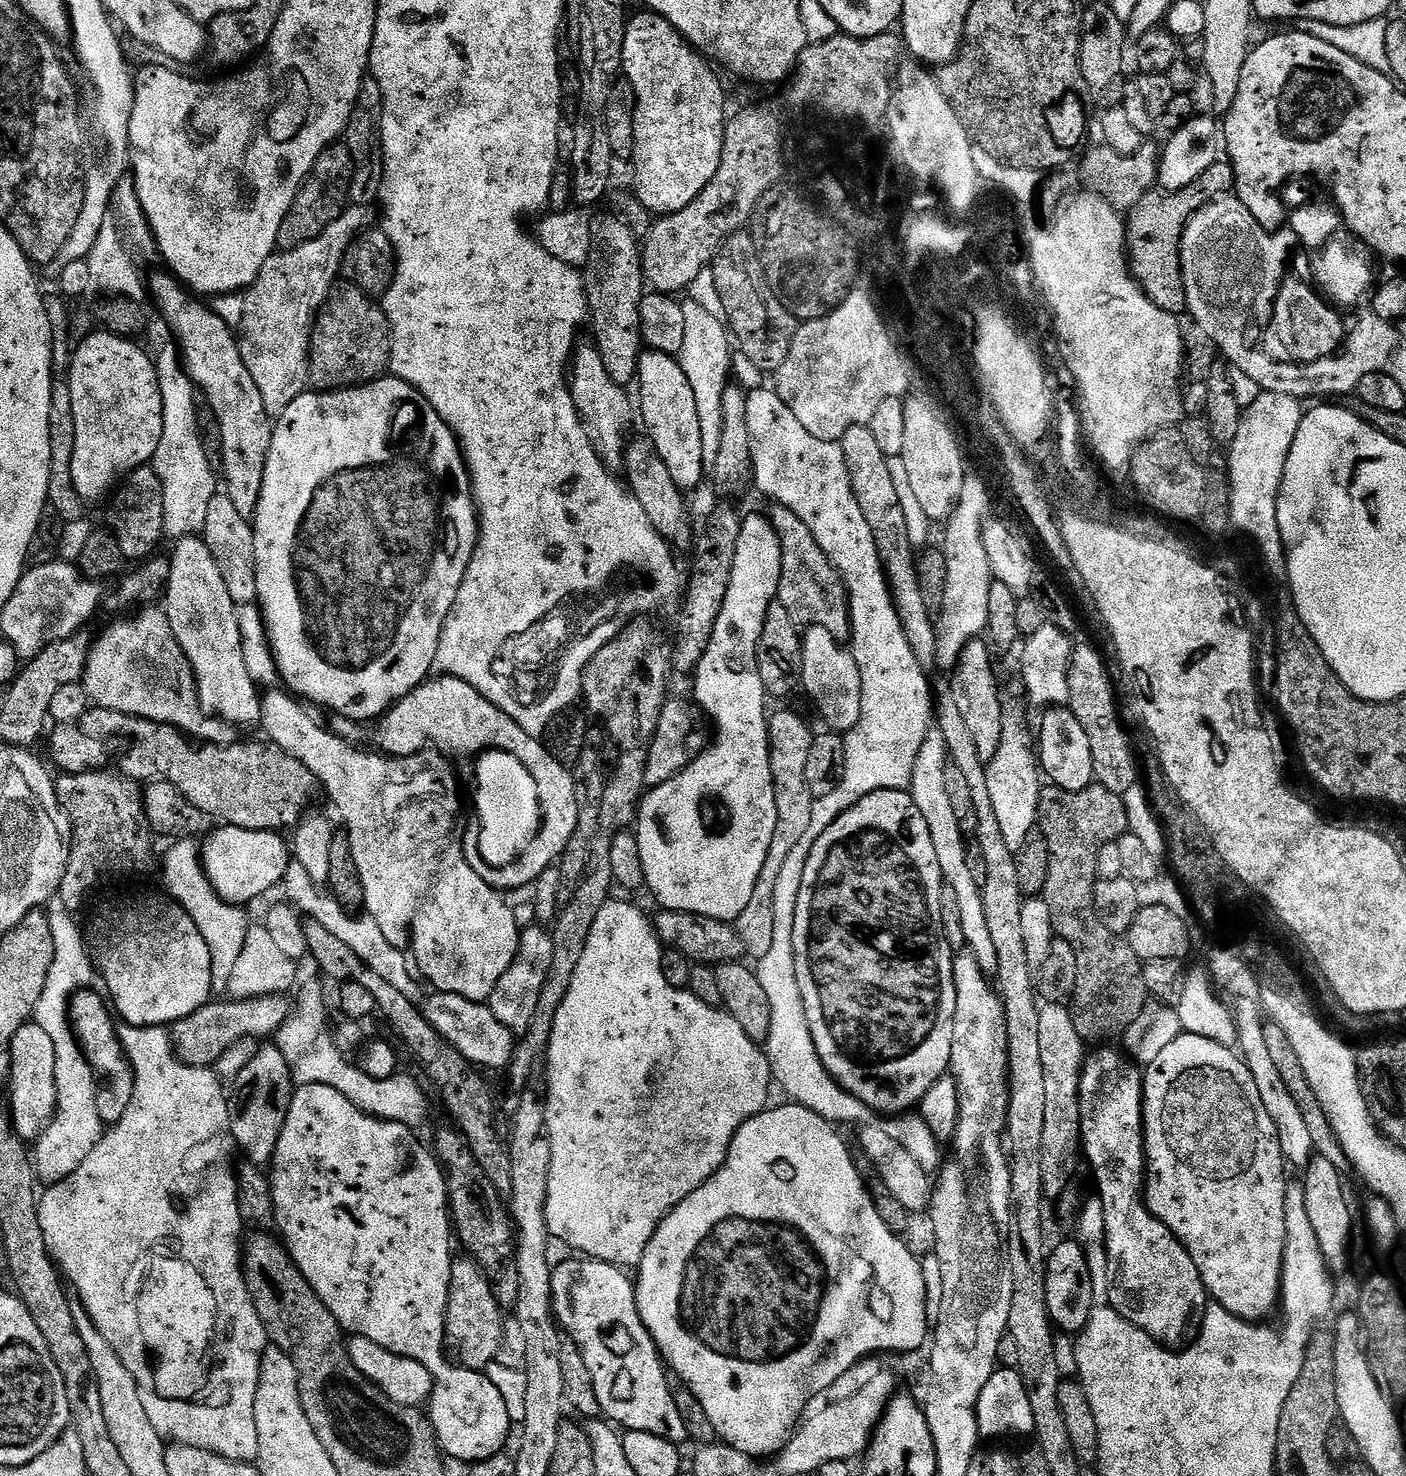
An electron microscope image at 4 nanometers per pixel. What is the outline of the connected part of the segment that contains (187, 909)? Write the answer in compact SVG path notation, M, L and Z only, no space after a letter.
M168 860L168 879L162 882L163 887L172 896L171 899L183 908L184 912L193 919L198 933L205 939L210 952L210 966L212 967L212 991L222 994L228 992L228 982L231 978L238 954L245 943L246 932L250 925L250 918L243 907L228 904L212 889L212 884L206 876L200 876L204 868L196 868L200 860Z

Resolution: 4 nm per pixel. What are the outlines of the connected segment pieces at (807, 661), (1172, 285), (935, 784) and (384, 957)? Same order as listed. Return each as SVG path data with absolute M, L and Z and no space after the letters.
M809 627L803 633L800 645L802 662L800 663L800 686L814 702L821 718L826 722L825 727L837 734L845 734L854 728L859 720L860 712L860 672L854 662L852 653L841 641L830 634L830 630Z
M1217 162L1210 166L1210 170L1204 171L1199 178L1194 178L1190 186L1186 186L1177 192L1164 192L1152 190L1148 192L1138 203L1129 208L1126 212L1127 223L1127 259L1130 261L1130 272L1141 291L1144 292L1154 306L1158 306L1163 312L1180 314L1185 311L1183 278L1180 274L1180 236L1188 220L1194 212L1205 205L1211 204L1214 200L1227 197L1234 188L1234 177L1232 175L1232 165L1227 162Z
M929 734L926 735L920 752L915 760L908 791L912 801L918 807L918 812L926 822L930 832L934 852L938 856L939 870L943 875L945 887L956 896L960 924L964 932L966 946L970 955L977 963L979 970L987 978L994 978L998 974L998 955L988 931L986 918L983 914L983 900L979 881L974 878L966 856L966 846L962 838L963 827L959 824L959 817L949 798L948 785L945 774L948 771L950 757L946 740L943 742L930 742Z
M289 861L287 872L282 881L282 888L285 888L287 901L292 903L303 915L309 919L316 920L330 931L334 938L346 943L346 946L358 956L368 968L374 970L379 977L386 982L390 982L399 993L405 994L410 1001L417 1001L420 994L419 986L406 973L407 957L402 956L403 951L393 946L382 930L378 927L378 922L374 921L372 916L361 914L353 919L344 916L345 907L338 903L331 893L328 893L323 887L313 883L306 874L304 868L296 861Z

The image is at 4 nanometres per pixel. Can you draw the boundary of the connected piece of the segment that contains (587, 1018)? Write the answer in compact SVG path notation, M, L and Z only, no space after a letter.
M609 898L602 906L602 910L598 910L598 914L594 918L594 922L590 926L590 934L586 938L586 946L580 952L578 962L574 966L574 974L570 978L570 986L566 990L566 994L562 998L562 1002L558 1006L558 1010L554 1014L554 1022L552 1023L552 1033L548 1039L548 1047L546 1049L546 1064L548 1060L548 1104L546 1100L546 1137L550 1148L550 1162L549 1174L546 1177L548 1189L543 1189L542 1199L544 1202L545 1222L547 1224L547 1231L549 1237L561 1240L564 1244L569 1244L573 1248L573 1253L583 1254L585 1257L593 1260L601 1260L607 1264L614 1264L617 1266L625 1266L624 1264L632 1264L632 1266L639 1265L640 1260L644 1256L646 1246L652 1241L652 1236L656 1232L656 1227L668 1217L669 1212L673 1208L677 1208L680 1203L686 1199L690 1194L694 1194L694 1190L698 1190L698 1186L702 1186L720 1167L728 1153L730 1142L734 1138L734 1134L750 1119L751 1116L756 1116L762 1111L765 1111L768 1100L768 1080L773 1079L772 1069L770 1067L770 1060L763 1051L758 1049L757 1041L751 1040L746 1034L746 1030L742 1030L742 1026L736 1019L733 1018L726 1010L721 1010L719 1007L711 1008L704 1000L699 1000L698 997L692 993L692 990L685 990L683 988L675 988L670 986L670 982L666 982L666 978L662 978L662 970L660 969L660 954L662 945L656 939L656 930L651 919L644 917L644 912L640 908L635 908L632 904L627 904L624 900L616 900L616 898Z

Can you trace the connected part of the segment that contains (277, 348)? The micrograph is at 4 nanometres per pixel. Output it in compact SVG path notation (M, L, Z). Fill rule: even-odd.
M364 206L345 207L344 213L334 218L334 222L330 222L330 226L326 226L318 238L297 248L277 251L262 266L255 282L243 293L244 313L240 316L240 332L238 328L240 357L252 379L255 395L260 396L269 417L279 417L286 406L290 406L290 402L294 402L294 398L305 391L308 384L308 340L312 336L318 305L329 295L328 283L340 276L340 260L350 242L369 227L368 211Z

